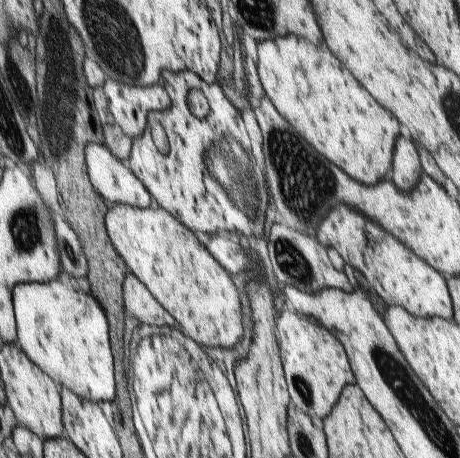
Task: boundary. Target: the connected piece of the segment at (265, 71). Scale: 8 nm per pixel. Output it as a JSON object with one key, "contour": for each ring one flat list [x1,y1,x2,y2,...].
{"contour":[[287,33,257,42,256,55,256,71,264,95,312,149,363,185,376,185,392,169,392,153,399,135,397,119,341,67,323,40,313,45]]}

